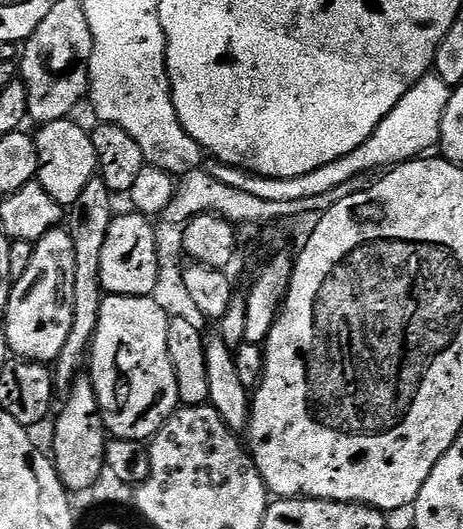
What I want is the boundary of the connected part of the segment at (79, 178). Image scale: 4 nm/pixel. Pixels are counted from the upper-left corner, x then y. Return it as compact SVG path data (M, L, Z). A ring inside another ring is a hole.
M68 117L44 123L38 129L41 131L35 134L38 146L36 181L40 182L47 196L51 196L51 200L63 208L73 206L83 188L87 188L89 181L98 173L92 133L73 121L72 117Z

